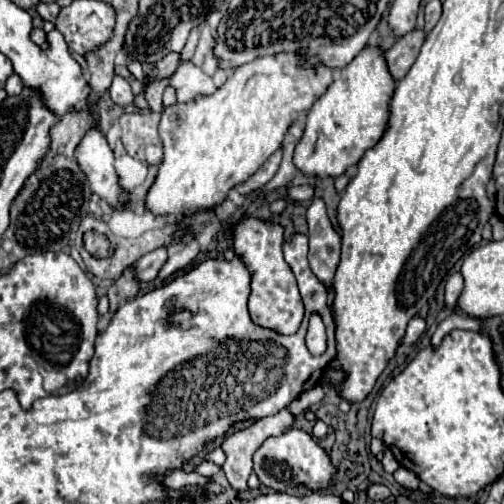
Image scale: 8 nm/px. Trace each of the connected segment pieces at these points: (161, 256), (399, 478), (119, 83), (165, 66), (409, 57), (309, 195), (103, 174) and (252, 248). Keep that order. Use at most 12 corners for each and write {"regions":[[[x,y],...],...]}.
{"regions":[[[165,247],[131,265],[139,281],[153,281],[167,259]],[[400,466],[393,476],[400,486],[418,489],[420,479],[413,471]],[[123,77],[113,79],[109,93],[121,107],[133,103],[133,91]],[[165,55],[149,79],[171,77],[179,67],[179,55]],[[413,29],[385,53],[397,81],[415,63],[425,31]],[[314,185],[290,186],[286,198],[304,202],[313,198]],[[99,129],[75,151],[91,191],[113,209],[127,207],[113,151]],[[243,217],[233,249],[251,275],[251,321],[297,333],[303,301],[283,227]]]}

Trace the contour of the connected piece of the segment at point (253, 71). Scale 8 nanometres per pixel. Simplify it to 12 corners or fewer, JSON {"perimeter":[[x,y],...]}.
{"perimeter":[[257,57],[163,109],[155,215],[217,205],[333,81]]}

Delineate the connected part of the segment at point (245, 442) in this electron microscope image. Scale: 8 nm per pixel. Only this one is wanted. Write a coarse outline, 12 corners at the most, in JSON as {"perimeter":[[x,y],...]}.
{"perimeter":[[289,407],[225,437],[221,469],[237,491],[247,489],[251,455],[293,425]]}

